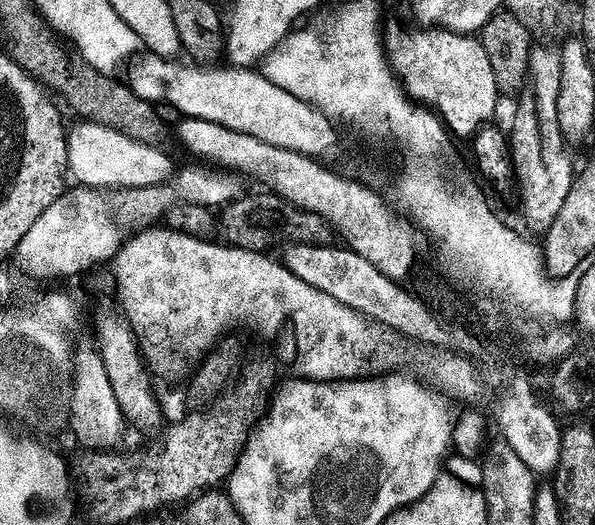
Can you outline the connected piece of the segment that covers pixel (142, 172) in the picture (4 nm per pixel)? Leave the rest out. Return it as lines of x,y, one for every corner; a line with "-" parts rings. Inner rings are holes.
85,122
79,125
73,130
71,128
67,136
69,172
81,186
132,190
165,186
170,183
171,177
173,180
176,168
165,150
146,146
100,123

